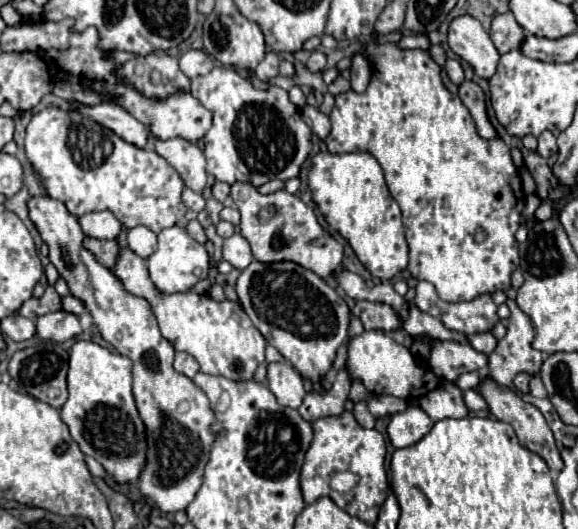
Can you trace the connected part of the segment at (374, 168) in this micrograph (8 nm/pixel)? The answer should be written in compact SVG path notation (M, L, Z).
M319 151L311 159L309 189L329 227L347 239L357 259L373 277L393 279L407 267L409 249L401 223L401 209L387 189L379 161L371 153L333 155Z

